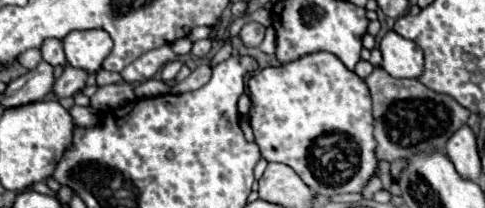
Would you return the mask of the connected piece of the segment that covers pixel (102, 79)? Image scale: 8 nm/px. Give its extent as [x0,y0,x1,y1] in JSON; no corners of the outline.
[96,69,122,85]

